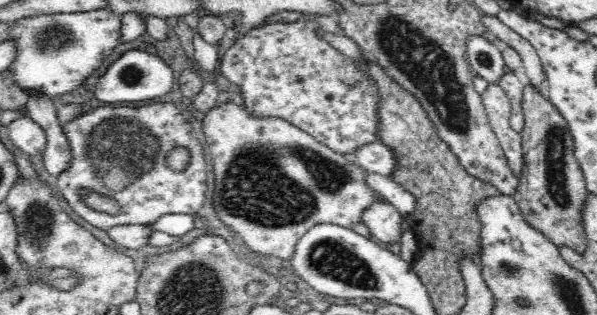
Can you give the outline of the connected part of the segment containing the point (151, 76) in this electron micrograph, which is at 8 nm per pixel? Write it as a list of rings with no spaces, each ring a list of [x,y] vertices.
[[[135,47],[123,53],[108,67],[105,74],[97,79],[94,98],[108,103],[148,101],[148,99],[166,95],[172,89],[173,79],[172,68],[160,56],[138,50]]]

